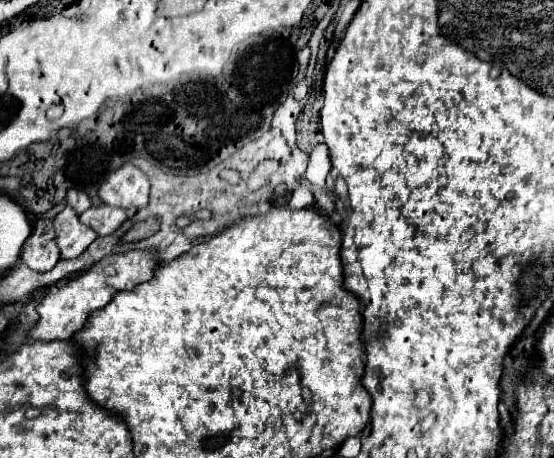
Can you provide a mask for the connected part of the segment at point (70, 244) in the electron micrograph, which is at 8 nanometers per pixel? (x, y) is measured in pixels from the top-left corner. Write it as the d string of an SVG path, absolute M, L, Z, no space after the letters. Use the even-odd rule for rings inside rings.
M69 205L53 219L53 225L57 231L55 241L61 249L63 259L79 257L97 239L97 235L91 231L91 227L85 227L79 221L79 215Z

